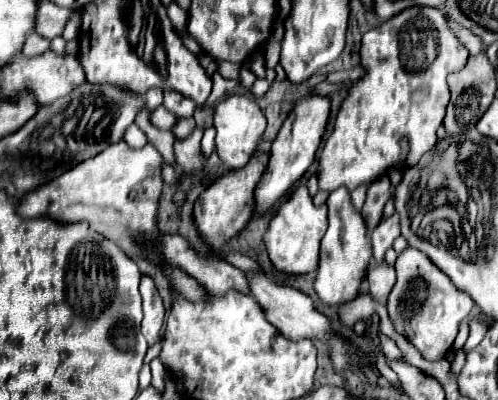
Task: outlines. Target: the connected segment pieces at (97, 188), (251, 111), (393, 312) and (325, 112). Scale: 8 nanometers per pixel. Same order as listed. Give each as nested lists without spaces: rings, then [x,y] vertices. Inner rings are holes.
[[[125,142],[109,144],[95,158],[89,158],[89,160],[73,166],[65,174],[53,178],[53,182],[45,182],[45,186],[39,186],[37,190],[33,190],[33,194],[25,194],[23,198],[19,198],[17,214],[21,218],[43,218],[45,216],[45,218],[51,218],[51,220],[63,222],[63,224],[87,220],[87,224],[93,230],[97,230],[101,236],[113,240],[131,258],[137,258],[137,256],[141,256],[141,250],[137,248],[137,244],[133,240],[133,234],[141,232],[149,240],[159,234],[159,228],[157,228],[157,200],[159,200],[161,186],[163,186],[161,162],[163,162],[161,154],[157,154],[157,150],[151,144],[147,144],[141,150],[131,150]],[[127,194],[139,194],[139,196],[135,200],[131,200],[131,198],[127,198]]]
[[[231,94],[225,100],[221,100],[219,106],[215,108],[213,126],[217,130],[217,136],[215,136],[217,156],[229,170],[237,170],[237,168],[245,166],[249,162],[249,158],[253,156],[253,152],[267,128],[267,120],[253,98],[249,98],[245,94]]]
[[[407,248],[395,262],[397,282],[387,298],[387,314],[399,334],[403,334],[425,360],[441,360],[453,346],[459,324],[469,316],[473,300],[457,290],[447,274],[443,274],[425,254],[415,248]]]
[[[313,94],[303,98],[301,102],[297,102],[297,106],[289,112],[287,120],[283,122],[273,146],[271,146],[271,158],[269,158],[269,166],[267,172],[263,174],[261,182],[257,184],[255,190],[255,212],[263,214],[265,210],[269,210],[275,202],[281,200],[281,196],[287,194],[287,190],[307,172],[307,168],[313,164],[315,160],[315,152],[321,144],[321,138],[325,134],[325,126],[329,120],[329,112],[331,112],[331,104],[329,98]]]

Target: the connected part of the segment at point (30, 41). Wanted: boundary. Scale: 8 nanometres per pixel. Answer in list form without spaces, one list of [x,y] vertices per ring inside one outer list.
[[[29,34],[27,40],[25,40],[25,44],[23,44],[23,56],[33,58],[37,54],[43,54],[47,48],[49,48],[49,40],[39,38],[37,34]]]

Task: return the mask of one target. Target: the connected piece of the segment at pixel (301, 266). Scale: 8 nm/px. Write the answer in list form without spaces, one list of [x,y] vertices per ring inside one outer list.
[[[297,186],[285,202],[273,212],[267,232],[263,236],[271,264],[287,274],[309,274],[317,270],[319,242],[327,230],[327,206],[315,206],[307,186]]]

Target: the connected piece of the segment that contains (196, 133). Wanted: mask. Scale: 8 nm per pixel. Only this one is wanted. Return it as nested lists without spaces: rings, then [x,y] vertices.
[[[195,128],[187,138],[183,140],[175,140],[173,148],[175,148],[175,156],[177,156],[177,162],[185,168],[181,168],[185,174],[187,172],[193,172],[193,170],[199,170],[199,168],[193,168],[197,166],[199,162],[199,144],[201,144],[201,136],[203,136],[203,128]]]

